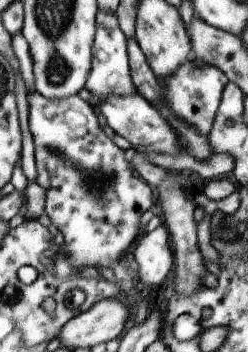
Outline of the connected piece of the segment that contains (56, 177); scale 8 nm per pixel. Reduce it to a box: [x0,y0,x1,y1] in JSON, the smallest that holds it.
[27,90,152,271]

